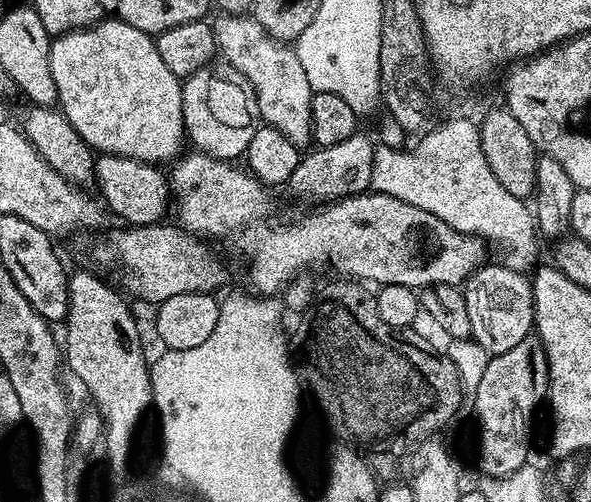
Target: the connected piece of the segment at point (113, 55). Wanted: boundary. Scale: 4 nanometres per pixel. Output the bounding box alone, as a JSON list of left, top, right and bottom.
[49,19,187,163]

